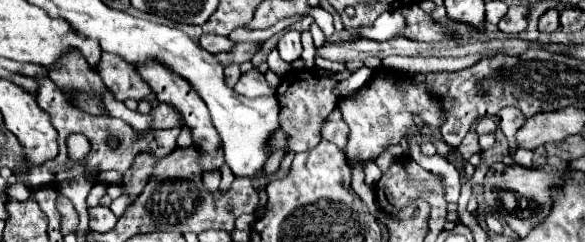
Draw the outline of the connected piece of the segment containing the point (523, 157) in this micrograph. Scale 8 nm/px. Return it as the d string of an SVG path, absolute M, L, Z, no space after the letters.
M519 148L513 156L507 155L503 158L502 162L505 165L520 165L530 167L532 164L533 152L531 150Z

